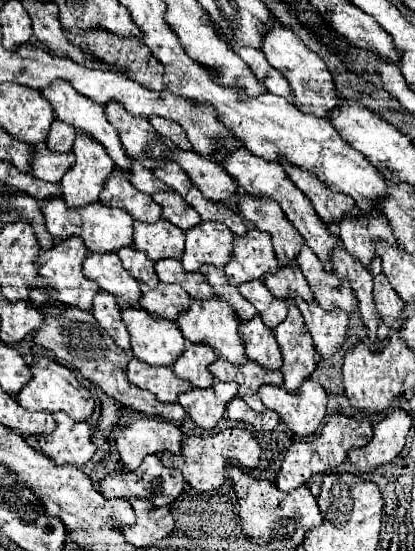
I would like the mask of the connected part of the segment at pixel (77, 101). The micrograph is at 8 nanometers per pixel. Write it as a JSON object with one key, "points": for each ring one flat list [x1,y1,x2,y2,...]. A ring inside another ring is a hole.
{"points":[[59,80,59,82,51,84,49,88,45,88,45,90,43,90,43,98,51,102,51,106,55,108,55,114,57,114,59,120,63,120,63,122,75,126,79,132,83,132,83,134,91,136,93,140,101,142,101,144,105,146,107,154,113,158,113,162,115,162,115,166,117,166,119,170,127,170,127,172,131,170,131,160,129,160,129,156,125,154,125,150,123,150,123,146,121,146,121,140,119,140,119,136,117,136,117,130,115,130,115,128,109,124,109,120,105,118,105,112,103,112,103,106,101,106,101,104,95,104,95,102,89,100,87,96,81,96,81,94,79,94,75,88,71,88,71,84,65,82,65,80]]}

